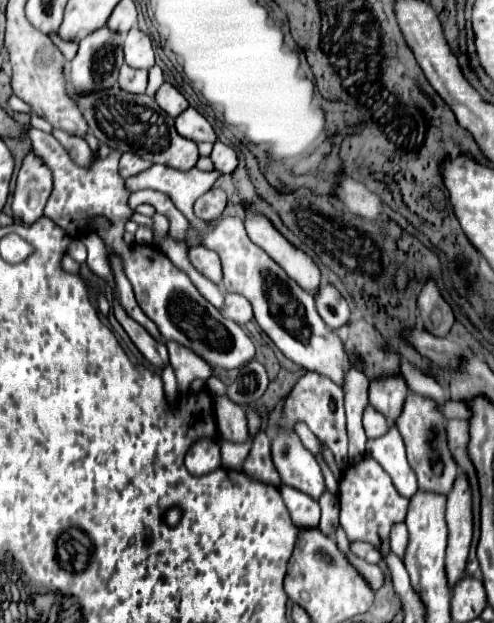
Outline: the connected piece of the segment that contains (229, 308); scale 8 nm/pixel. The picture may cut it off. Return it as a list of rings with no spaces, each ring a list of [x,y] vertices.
[[[228,293],[226,303],[222,307],[222,313],[224,313],[224,317],[234,319],[236,323],[244,325],[252,319],[252,305],[246,297],[240,297],[238,293]]]

